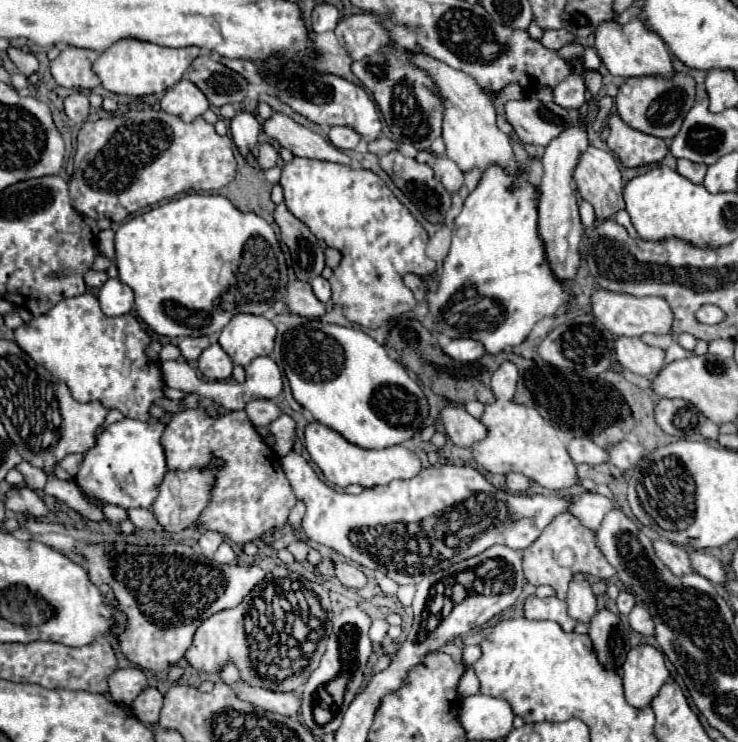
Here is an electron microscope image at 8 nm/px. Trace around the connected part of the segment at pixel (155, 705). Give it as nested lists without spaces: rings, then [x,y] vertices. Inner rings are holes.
[[[148,687],[144,689],[136,701],[132,703],[132,711],[134,715],[144,723],[144,725],[152,725],[158,721],[158,715],[160,715],[160,709],[162,709],[162,693],[154,687]]]

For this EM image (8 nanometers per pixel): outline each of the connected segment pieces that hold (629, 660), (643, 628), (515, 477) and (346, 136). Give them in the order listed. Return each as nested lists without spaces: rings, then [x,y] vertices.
[[[650,645],[634,647],[622,665],[622,681],[626,701],[636,709],[648,707],[660,687],[670,681],[664,655]]]
[[[636,605],[632,609],[632,613],[628,615],[628,623],[630,623],[632,631],[636,631],[636,633],[640,633],[644,637],[654,635],[654,621],[650,619],[650,613],[642,605]]]
[[[508,473],[506,475],[506,487],[514,493],[524,493],[530,487],[530,479],[526,479],[520,473]]]
[[[332,127],[328,137],[334,143],[334,147],[344,149],[344,151],[346,149],[354,149],[358,145],[358,141],[360,141],[360,135],[350,127]]]

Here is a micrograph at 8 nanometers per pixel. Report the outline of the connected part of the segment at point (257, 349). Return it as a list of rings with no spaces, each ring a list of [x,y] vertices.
[[[234,315],[220,331],[218,343],[228,353],[234,365],[246,367],[252,359],[268,355],[274,349],[276,327],[266,317]]]

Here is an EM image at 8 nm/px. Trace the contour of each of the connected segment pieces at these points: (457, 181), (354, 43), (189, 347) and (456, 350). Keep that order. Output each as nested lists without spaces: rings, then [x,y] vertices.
[[[438,157],[434,163],[434,173],[440,179],[440,183],[446,187],[446,191],[456,193],[464,181],[464,173],[458,169],[458,165],[448,157]]]
[[[366,13],[342,17],[336,27],[336,37],[354,61],[394,45],[386,35],[386,29],[378,23],[378,17]]]
[[[184,337],[178,347],[180,347],[182,355],[184,355],[188,361],[196,361],[198,355],[200,355],[208,345],[210,345],[208,337]]]
[[[452,339],[444,349],[442,349],[448,357],[452,357],[454,361],[476,361],[484,355],[484,347],[482,343],[474,341],[474,339]]]

